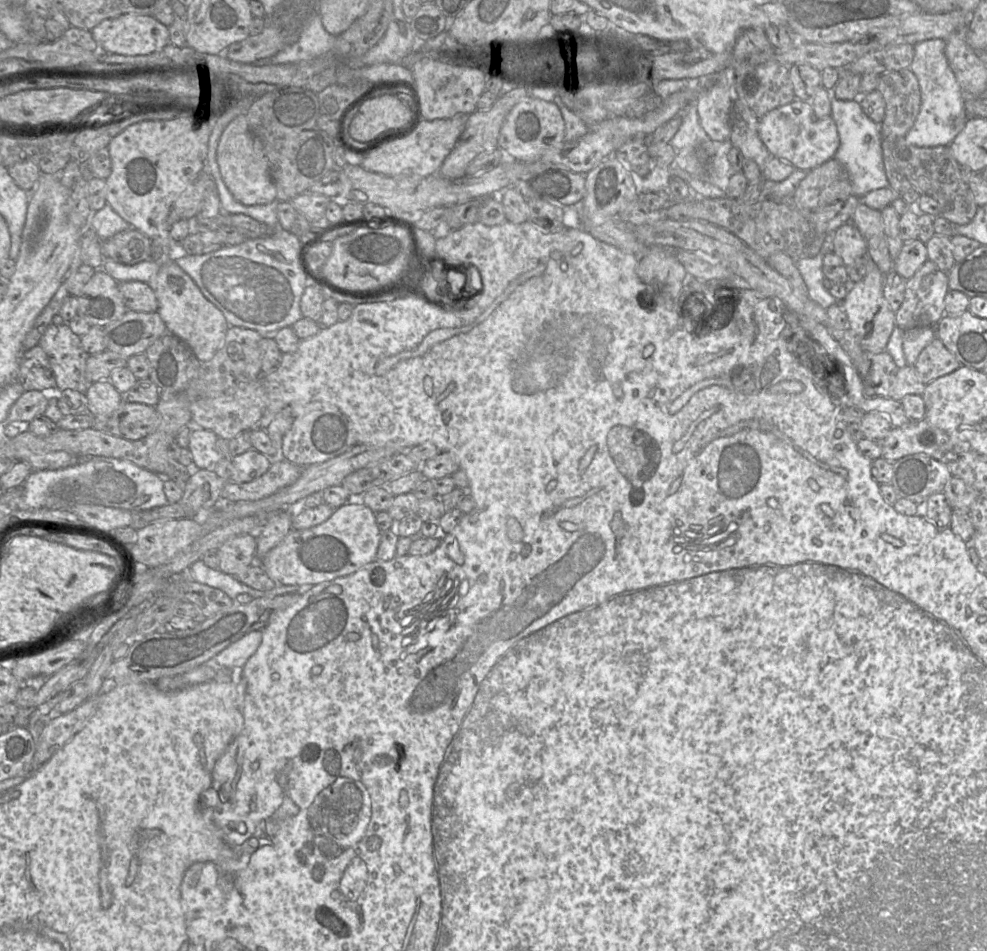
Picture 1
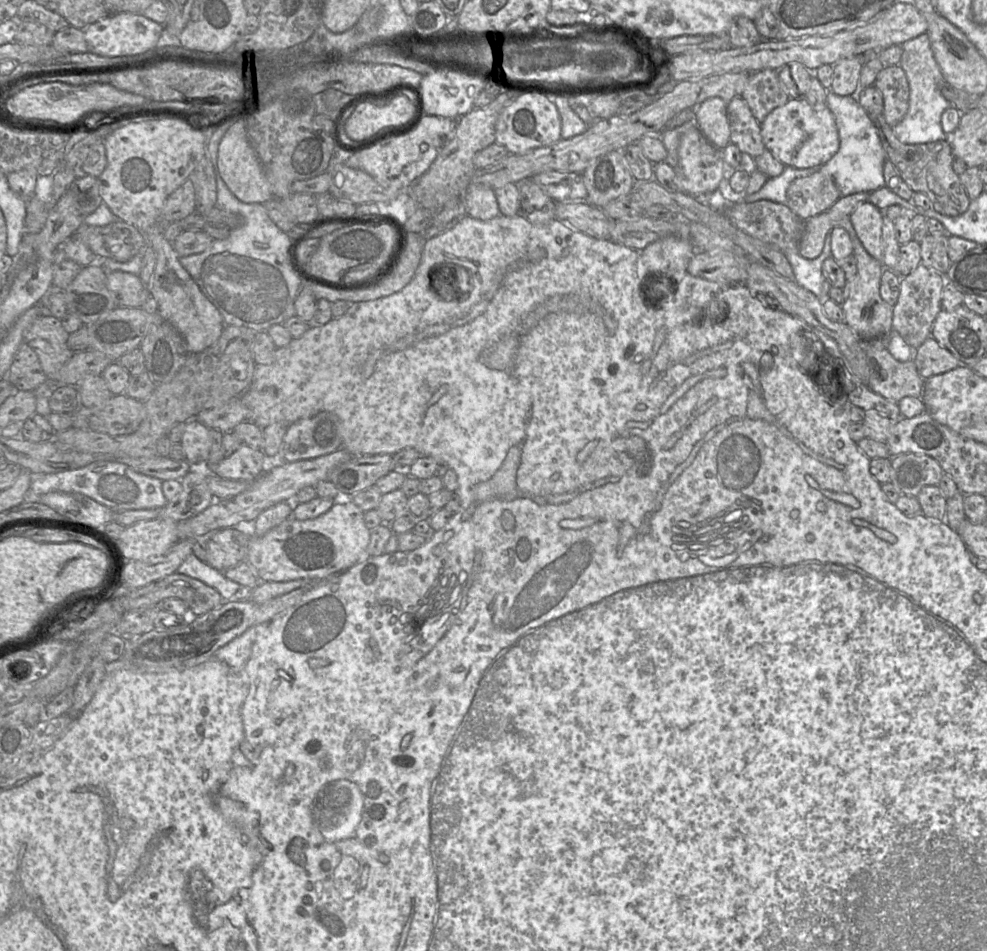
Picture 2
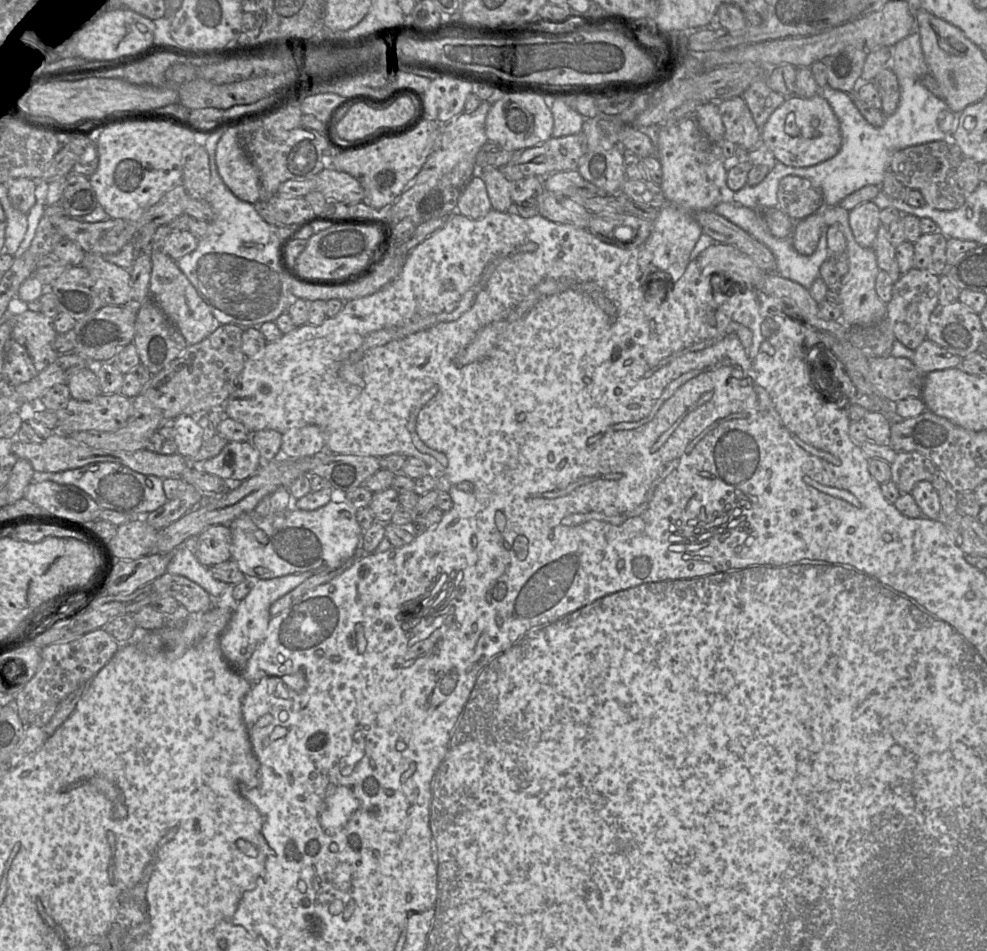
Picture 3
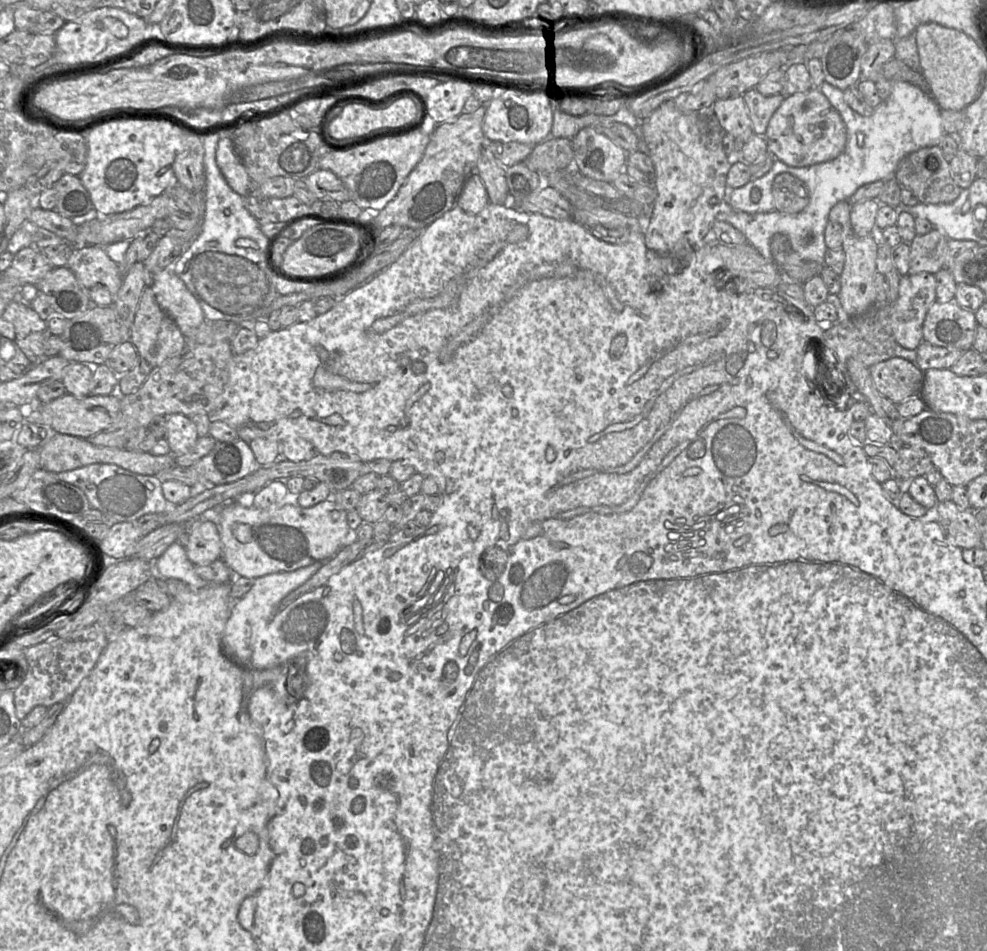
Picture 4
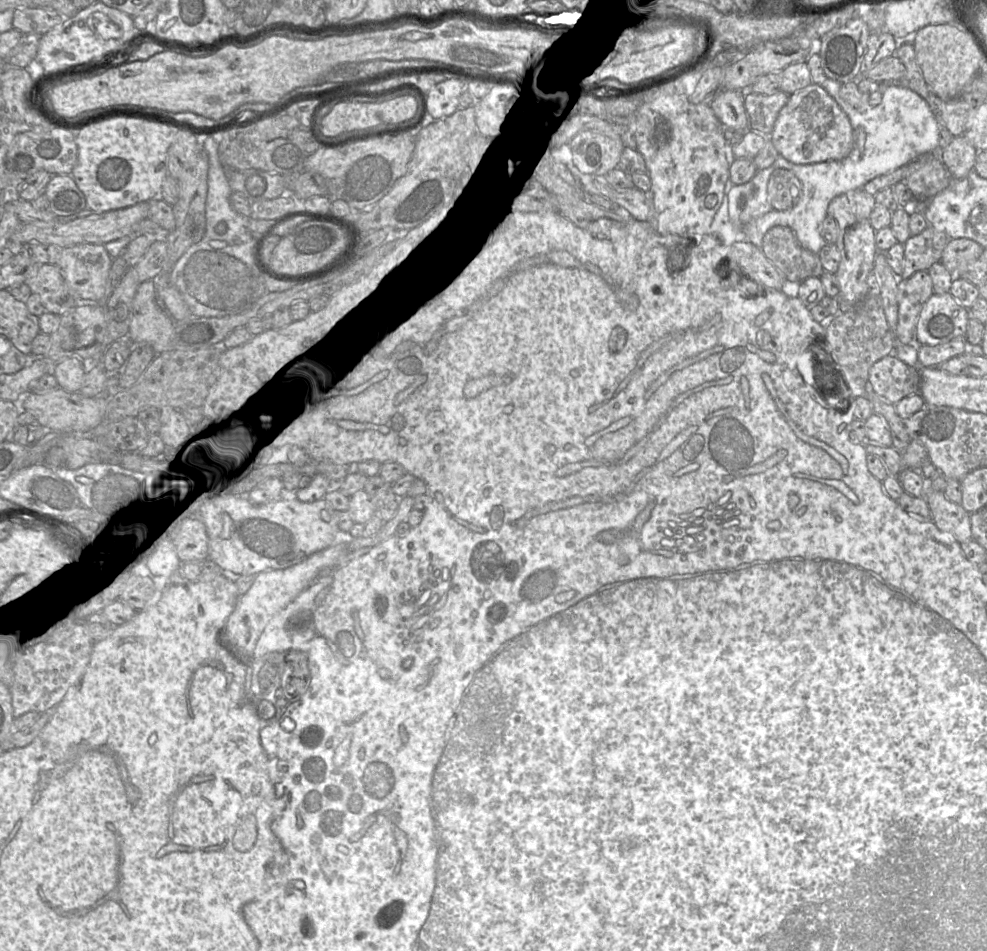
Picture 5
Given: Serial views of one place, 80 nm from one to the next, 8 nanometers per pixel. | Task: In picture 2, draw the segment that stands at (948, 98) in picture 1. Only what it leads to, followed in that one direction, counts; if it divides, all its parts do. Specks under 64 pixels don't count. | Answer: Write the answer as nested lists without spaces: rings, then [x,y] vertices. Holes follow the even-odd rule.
[[[927,33],[906,41],[901,45],[902,56],[899,66],[904,70],[910,88],[909,108],[904,118],[892,131],[904,144],[923,144],[940,140],[948,140],[949,136],[941,127],[942,113],[951,107],[940,93],[940,84],[944,83],[941,70],[934,58]]]

